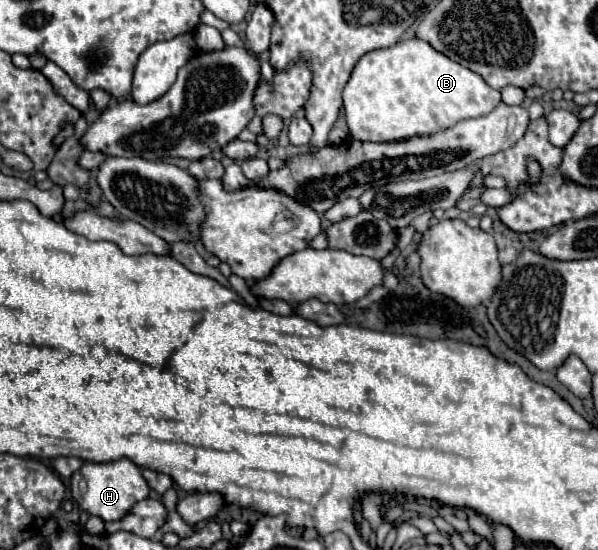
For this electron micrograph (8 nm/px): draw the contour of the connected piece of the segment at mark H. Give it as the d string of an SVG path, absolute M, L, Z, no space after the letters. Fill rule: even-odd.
M121 458L117 462L109 462L109 464L95 464L95 462L83 462L83 466L77 470L77 474L71 480L71 492L73 498L79 502L79 506L89 512L95 514L99 518L107 520L119 520L135 502L145 500L149 496L149 486L141 476L141 470L129 460L129 458ZM77 480L85 480L87 490L81 494Z

